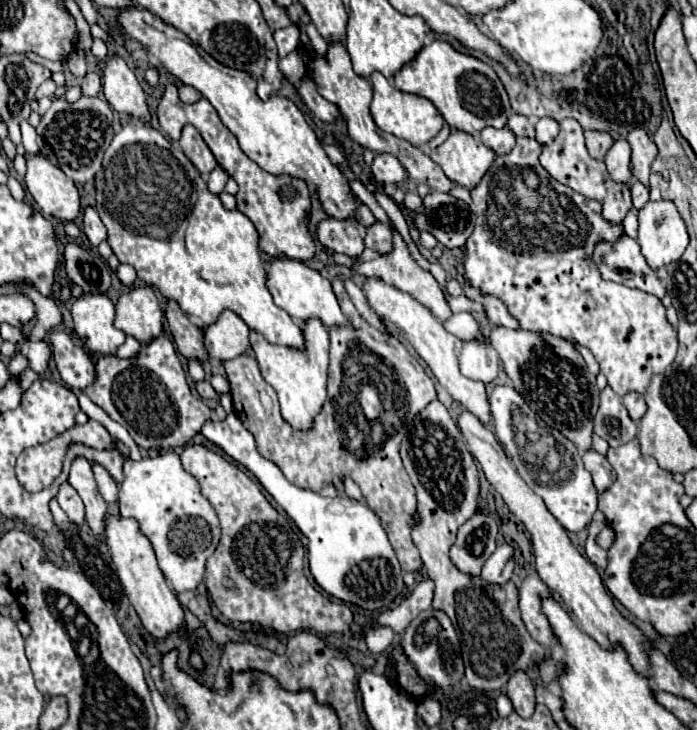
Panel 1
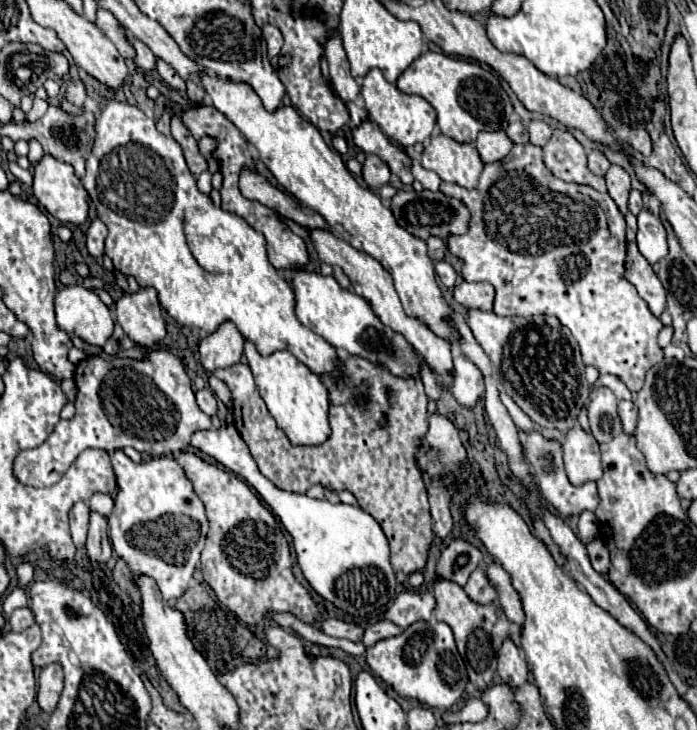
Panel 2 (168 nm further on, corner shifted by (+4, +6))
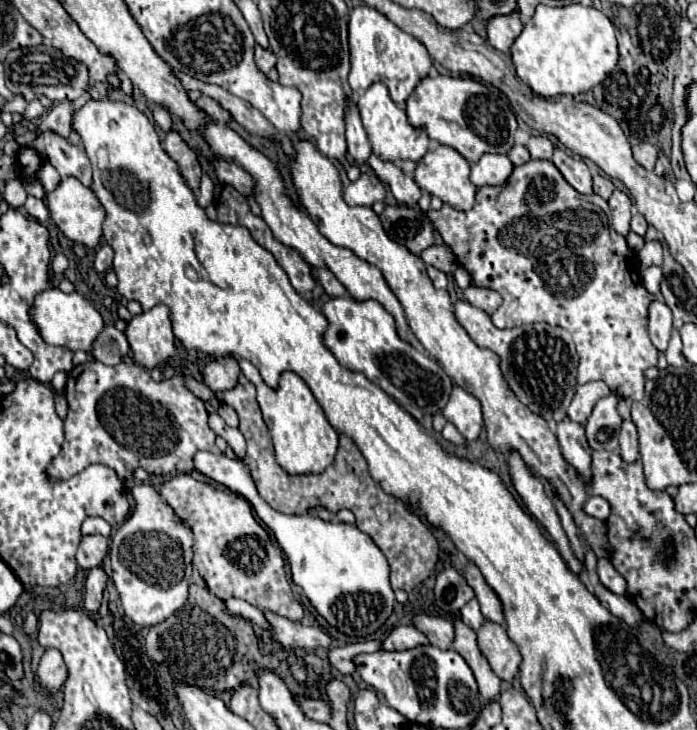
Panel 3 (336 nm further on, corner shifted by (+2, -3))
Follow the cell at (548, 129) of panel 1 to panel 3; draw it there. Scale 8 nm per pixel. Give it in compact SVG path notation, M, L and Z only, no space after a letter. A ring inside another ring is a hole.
M532 135L526 147L528 147L532 159L552 159L554 145L546 135Z

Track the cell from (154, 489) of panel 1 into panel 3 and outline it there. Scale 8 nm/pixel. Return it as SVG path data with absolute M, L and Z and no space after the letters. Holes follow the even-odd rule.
M128 477L124 485L136 505L128 519L116 527L112 535L108 553L112 563L112 581L116 575L116 589L126 615L138 625L152 627L178 611L188 599L188 587L192 583L194 535L162 499L154 485L136 483L134 477Z

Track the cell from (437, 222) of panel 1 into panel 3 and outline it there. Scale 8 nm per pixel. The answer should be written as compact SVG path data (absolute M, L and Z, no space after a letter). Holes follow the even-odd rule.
M386 205L380 221L390 239L420 255L434 243L434 225L416 205Z

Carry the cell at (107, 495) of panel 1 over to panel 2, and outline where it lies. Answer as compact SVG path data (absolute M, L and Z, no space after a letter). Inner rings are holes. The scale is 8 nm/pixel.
M96 492L96 494L90 498L90 510L92 510L92 512L100 512L100 516L104 516L104 518L110 516L112 506L114 506L114 502L112 502L112 496L108 496L108 494Z

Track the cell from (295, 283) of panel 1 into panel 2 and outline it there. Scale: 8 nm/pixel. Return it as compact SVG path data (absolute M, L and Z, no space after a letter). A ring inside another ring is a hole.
M306 270L294 272L292 288L296 294L296 316L312 332L320 334L326 342L346 350L352 356L360 356L388 368L398 378L420 380L420 366L424 364L424 358L412 348L412 344L408 344L404 336L380 322L368 300L340 288L334 276L310 274Z

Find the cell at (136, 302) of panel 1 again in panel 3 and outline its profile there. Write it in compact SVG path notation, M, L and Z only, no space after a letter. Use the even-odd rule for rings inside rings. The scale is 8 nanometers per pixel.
M156 305L140 315L134 315L124 333L134 361L146 369L154 369L174 355L174 333L166 305Z

